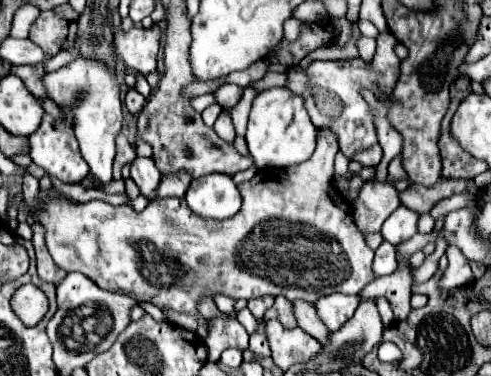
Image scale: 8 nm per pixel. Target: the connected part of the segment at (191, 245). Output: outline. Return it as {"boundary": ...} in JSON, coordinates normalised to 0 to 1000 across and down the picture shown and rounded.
{"boundary":[[[652,343],[648,354],[648,380],[644,380],[644,402],[640,412],[611,434],[611,439],[595,439],[582,449],[534,449],[525,455],[509,481],[489,487],[489,519],[493,519],[493,556],[456,588],[432,588],[432,582],[411,582],[407,572],[395,572],[387,561],[387,551],[379,545],[375,529],[330,529],[318,540],[301,540],[301,551],[289,566],[277,566],[269,551],[261,545],[224,545],[212,535],[179,535],[179,540],[147,540],[138,529],[94,529],[90,545],[77,561],[61,561],[65,582],[73,593],[81,593],[94,614],[94,657],[110,689],[110,699],[130,715],[130,721],[163,721],[175,737],[183,737],[196,758],[204,758],[208,769],[220,774],[244,774],[257,785],[269,785],[277,801],[305,801],[322,816],[342,816],[354,827],[371,827],[371,832],[387,832],[395,843],[403,843],[403,875],[399,891],[407,891],[411,902],[420,896],[420,864],[411,838],[399,827],[399,795],[415,779],[415,785],[432,785],[432,779],[456,779],[473,795],[521,795],[521,790],[538,790],[538,785],[554,785],[554,790],[582,790],[587,801],[595,795],[615,795],[627,806],[644,806],[656,785],[676,785],[676,779],[705,779],[705,785],[729,785],[729,774],[737,774],[754,747],[762,747],[762,726],[758,726],[758,689],[762,689],[762,668],[745,652],[741,625],[729,614],[729,604],[721,598],[721,582],[713,572],[713,540],[705,540],[705,529],[697,524],[697,513],[680,497],[676,487],[676,465],[680,465],[680,418],[688,407],[688,364],[676,343]]]}

